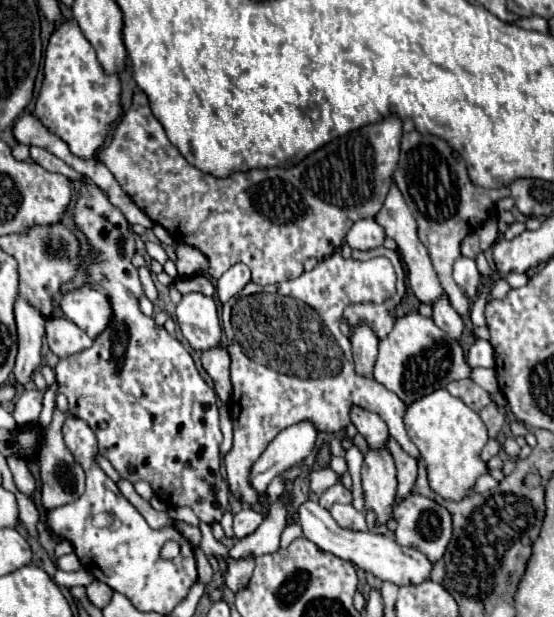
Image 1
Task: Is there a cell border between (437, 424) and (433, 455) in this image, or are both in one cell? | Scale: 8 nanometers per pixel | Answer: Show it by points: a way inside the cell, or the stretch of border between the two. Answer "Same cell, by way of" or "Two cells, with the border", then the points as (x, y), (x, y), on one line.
Same cell, by way of (435, 440)

